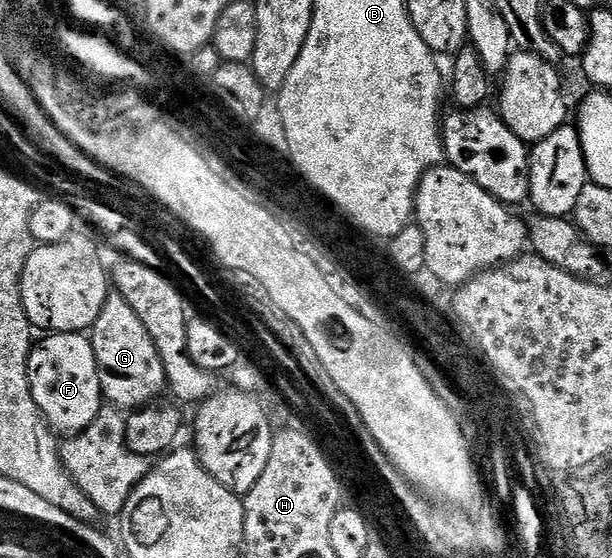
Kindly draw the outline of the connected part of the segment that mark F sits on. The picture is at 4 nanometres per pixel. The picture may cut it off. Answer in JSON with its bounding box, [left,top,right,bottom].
[29,333,103,435]

